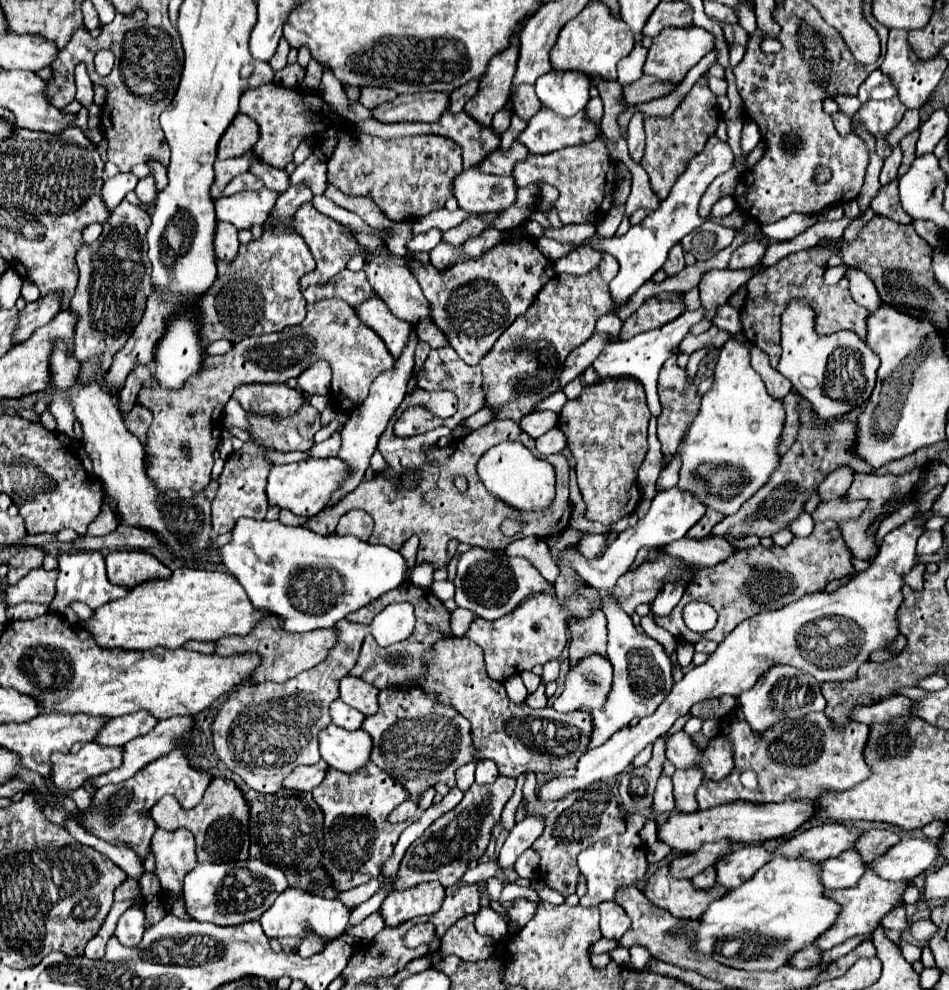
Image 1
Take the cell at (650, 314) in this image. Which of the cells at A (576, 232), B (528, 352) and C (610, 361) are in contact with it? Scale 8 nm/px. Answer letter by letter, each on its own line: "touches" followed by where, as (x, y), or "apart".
A: apart
B: touches (639, 307)
C: touches (654, 328)

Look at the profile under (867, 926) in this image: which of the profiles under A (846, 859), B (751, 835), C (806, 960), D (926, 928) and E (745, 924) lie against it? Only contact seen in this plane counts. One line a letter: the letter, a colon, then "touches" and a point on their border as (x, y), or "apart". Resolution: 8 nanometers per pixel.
A: touches (847, 887)
B: apart
C: touches (818, 947)
D: apart
E: touches (836, 918)

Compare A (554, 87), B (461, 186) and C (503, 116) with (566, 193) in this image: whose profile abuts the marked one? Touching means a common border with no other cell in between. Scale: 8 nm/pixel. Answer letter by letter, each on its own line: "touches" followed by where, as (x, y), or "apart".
A: apart
B: touches (514, 180)
C: apart

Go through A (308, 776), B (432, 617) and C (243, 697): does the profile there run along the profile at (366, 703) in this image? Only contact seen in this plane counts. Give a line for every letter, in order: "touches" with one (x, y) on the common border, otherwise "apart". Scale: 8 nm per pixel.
A: apart
B: touches (365, 681)
C: touches (338, 685)

